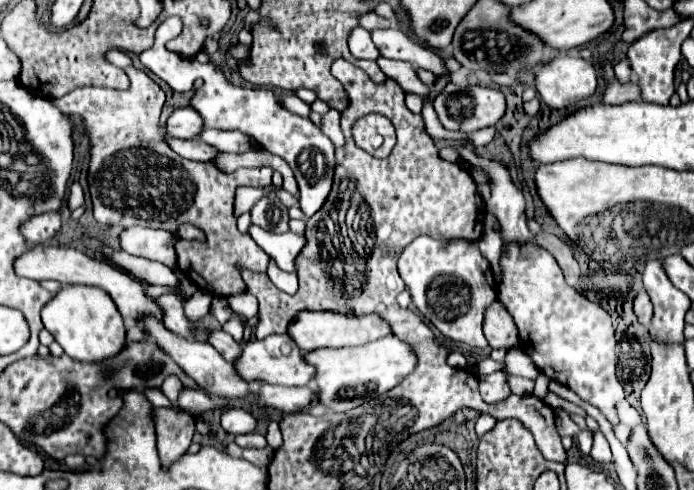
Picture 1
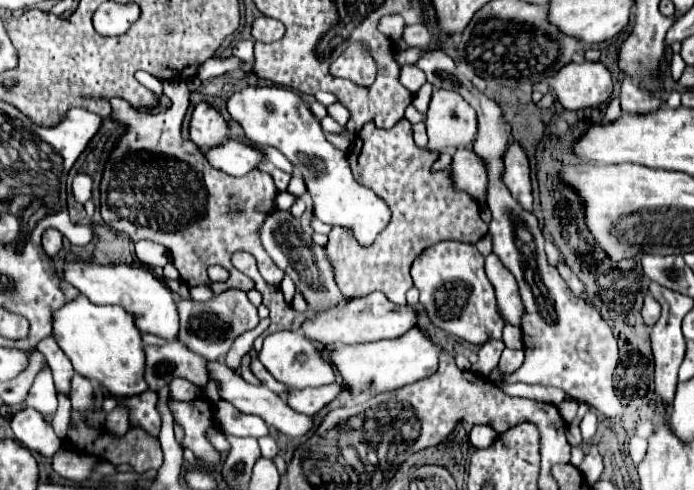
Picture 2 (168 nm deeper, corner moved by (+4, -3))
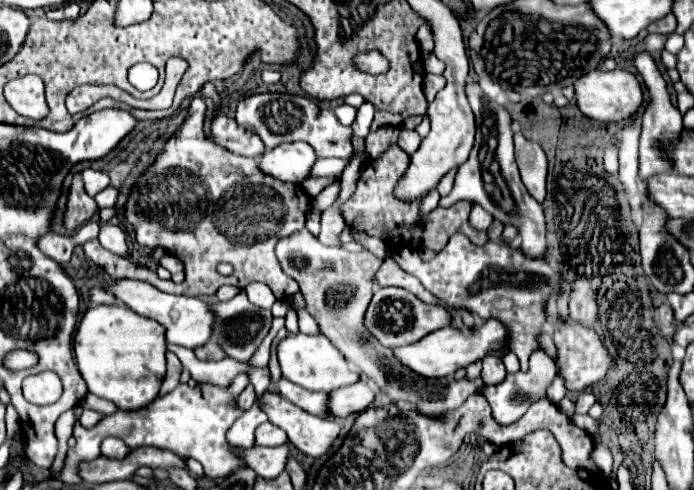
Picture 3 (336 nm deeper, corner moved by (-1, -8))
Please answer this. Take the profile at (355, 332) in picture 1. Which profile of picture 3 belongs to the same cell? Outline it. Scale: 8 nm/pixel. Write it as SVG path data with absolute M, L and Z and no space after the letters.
M378 288L374 298L364 314L366 330L386 348L398 348L414 344L432 330L444 328L450 324L450 310L440 304L424 304L414 294L404 288Z

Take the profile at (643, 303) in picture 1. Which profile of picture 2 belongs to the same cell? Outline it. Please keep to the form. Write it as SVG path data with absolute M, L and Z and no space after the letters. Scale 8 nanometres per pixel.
M647 295L645 297L645 305L643 305L643 319L645 319L645 323L653 325L659 319L659 313L661 313L659 303L651 295Z

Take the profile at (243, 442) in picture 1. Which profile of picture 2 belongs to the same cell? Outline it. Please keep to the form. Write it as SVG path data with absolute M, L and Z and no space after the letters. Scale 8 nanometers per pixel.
M263 437L259 439L259 447L261 447L261 455L267 455L267 457L277 457L279 455L279 447L275 443L273 437Z

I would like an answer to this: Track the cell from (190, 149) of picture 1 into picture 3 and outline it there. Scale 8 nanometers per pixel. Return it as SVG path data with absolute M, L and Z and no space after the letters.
M290 142L290 144L280 144L274 150L266 150L264 156L256 158L258 168L268 174L276 176L276 180L284 182L302 182L312 164L316 162L316 154L312 148L308 148L306 142Z

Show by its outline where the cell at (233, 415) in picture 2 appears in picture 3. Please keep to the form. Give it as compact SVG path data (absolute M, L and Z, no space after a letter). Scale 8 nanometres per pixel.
M264 422L264 424L260 424L256 428L256 444L258 446L280 446L286 440L288 440L286 434L278 426L274 426L270 422Z

